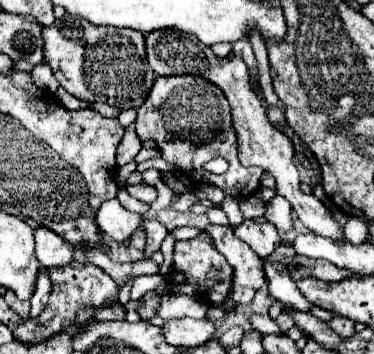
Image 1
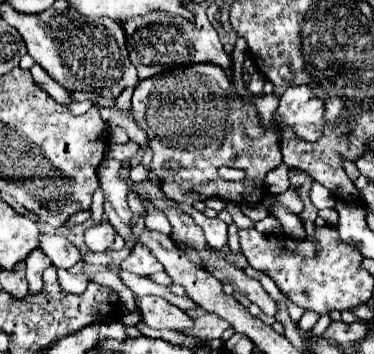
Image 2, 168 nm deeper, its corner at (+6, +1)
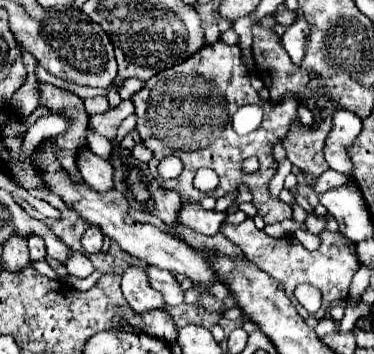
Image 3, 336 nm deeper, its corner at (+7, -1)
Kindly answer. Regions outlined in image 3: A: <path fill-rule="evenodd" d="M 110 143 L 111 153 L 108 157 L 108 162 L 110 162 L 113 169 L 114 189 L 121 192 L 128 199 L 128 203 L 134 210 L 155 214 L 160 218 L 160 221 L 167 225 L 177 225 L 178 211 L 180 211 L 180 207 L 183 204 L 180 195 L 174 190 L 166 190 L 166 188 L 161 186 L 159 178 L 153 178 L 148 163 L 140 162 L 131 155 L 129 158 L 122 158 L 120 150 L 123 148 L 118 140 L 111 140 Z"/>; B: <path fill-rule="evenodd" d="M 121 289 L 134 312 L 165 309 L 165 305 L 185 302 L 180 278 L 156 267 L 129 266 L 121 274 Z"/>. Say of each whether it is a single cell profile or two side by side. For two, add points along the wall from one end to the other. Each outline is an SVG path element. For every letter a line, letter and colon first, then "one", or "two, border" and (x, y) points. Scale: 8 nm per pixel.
A: one
B: two, border (145, 268), (144, 270), (150, 284), (161, 294), (165, 304)

